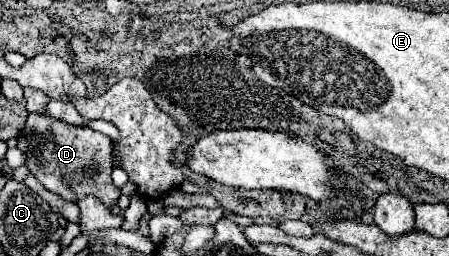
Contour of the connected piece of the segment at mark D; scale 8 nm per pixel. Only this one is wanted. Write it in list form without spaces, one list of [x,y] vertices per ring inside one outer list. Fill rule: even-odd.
[[[28,114],[26,126],[18,138],[18,148],[28,154],[26,166],[38,178],[38,182],[64,200],[76,202],[92,194],[102,198],[104,206],[110,208],[120,198],[120,190],[110,178],[112,140],[102,132],[96,132],[88,126],[70,126],[42,114]]]

